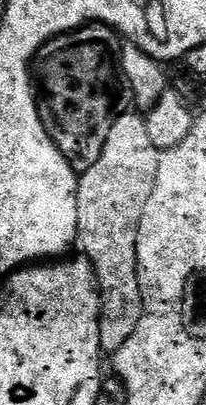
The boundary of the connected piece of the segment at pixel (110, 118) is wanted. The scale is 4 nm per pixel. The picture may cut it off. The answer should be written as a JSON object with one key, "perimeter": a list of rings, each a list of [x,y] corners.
{"perimeter":[[[90,23],[79,31],[60,36],[58,43],[64,48],[45,61],[44,72],[38,75],[40,120],[46,133],[50,133],[54,145],[58,145],[62,157],[66,157],[77,173],[83,173],[98,162],[98,157],[102,157],[102,149],[106,149],[106,137],[110,137],[114,121],[133,106],[132,89],[120,64],[122,39],[113,28],[102,23]]]}

